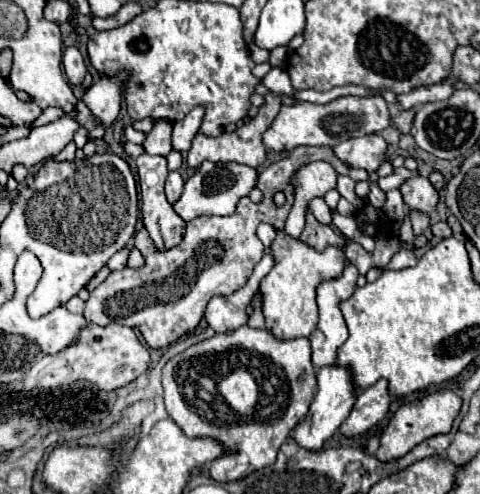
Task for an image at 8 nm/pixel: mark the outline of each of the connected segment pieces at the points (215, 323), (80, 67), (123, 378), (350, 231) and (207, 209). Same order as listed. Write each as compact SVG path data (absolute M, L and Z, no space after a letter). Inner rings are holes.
M263 256L261 262L255 266L249 282L241 290L233 292L231 296L219 296L219 298L209 300L207 310L205 310L207 324L215 332L231 332L231 330L237 330L243 324L247 324L245 308L251 304L253 292L257 290L259 282L269 274L271 268L273 268L271 256Z
M71 46L71 48L65 50L65 54L63 54L63 68L65 68L65 74L67 74L71 84L79 86L83 82L87 68L85 68L83 56L81 56L81 52L77 48Z
M89 324L89 328L81 332L77 344L65 348L65 352L41 358L25 376L23 390L37 394L41 390L61 388L77 380L89 380L101 390L119 390L129 382L133 382L139 374L147 372L147 368L149 368L149 350L135 336L133 328L125 328L121 324L109 324L105 328Z
M333 214L333 224L341 230L341 234L345 236L345 238L353 238L355 236L355 232L357 232L357 222L355 222L355 218L351 216L341 216L341 214Z
M203 162L195 174L185 182L185 190L181 194L181 198L177 200L177 204L173 206L175 212L183 218L183 220L193 220L201 214L217 214L217 216L229 216L235 212L237 202L245 196L249 196L249 192L255 188L257 184L257 170L245 164L237 164L237 162Z

